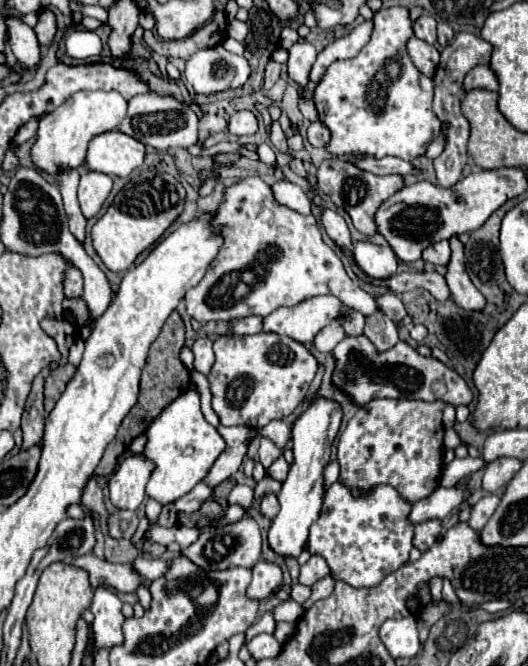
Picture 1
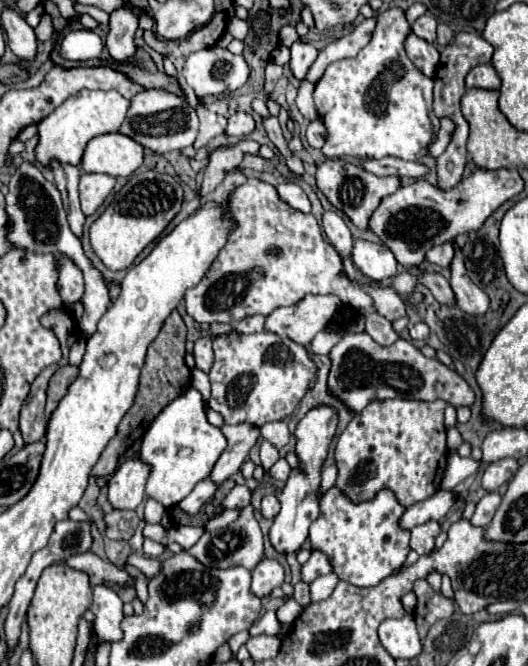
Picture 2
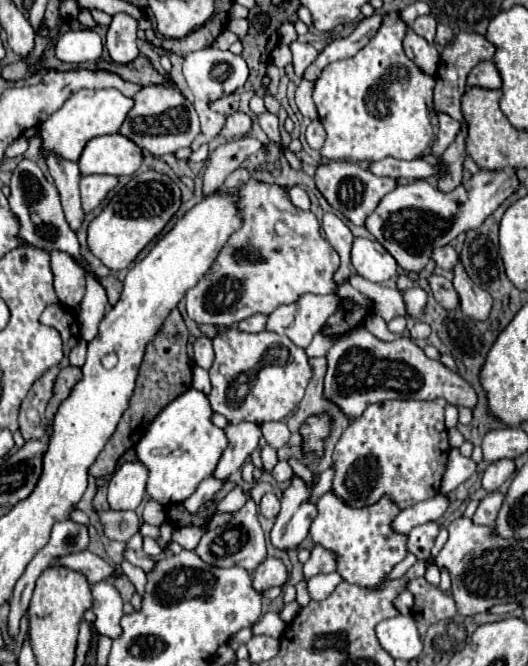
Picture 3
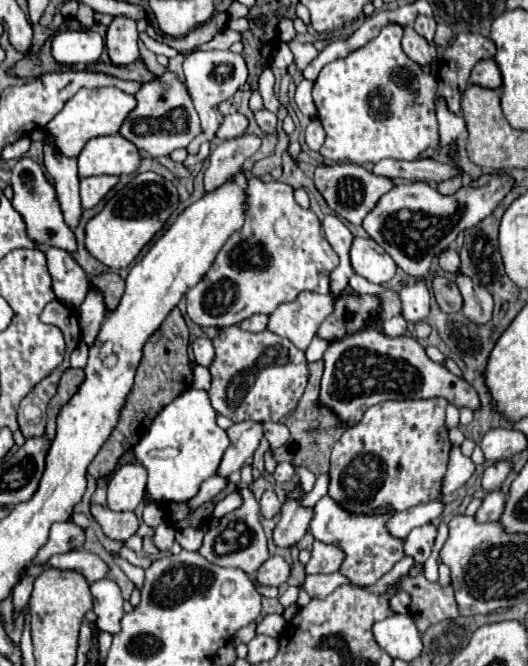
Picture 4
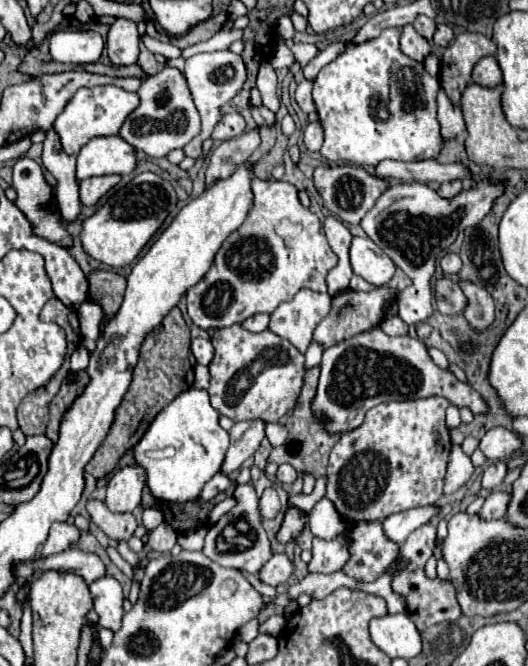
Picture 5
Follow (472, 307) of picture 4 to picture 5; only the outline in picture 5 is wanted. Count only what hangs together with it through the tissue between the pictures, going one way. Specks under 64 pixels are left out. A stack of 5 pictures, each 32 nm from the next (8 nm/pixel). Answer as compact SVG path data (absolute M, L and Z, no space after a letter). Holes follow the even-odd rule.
M460 282L460 288L468 300L466 308L464 308L464 316L466 320L476 328L476 330L484 330L492 324L494 320L494 300L492 296L480 288L480 286L472 286L472 282Z

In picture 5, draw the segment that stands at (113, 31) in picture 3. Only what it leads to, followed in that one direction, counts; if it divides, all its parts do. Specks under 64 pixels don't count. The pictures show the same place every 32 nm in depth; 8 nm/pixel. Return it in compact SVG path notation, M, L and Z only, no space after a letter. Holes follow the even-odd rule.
M116 18L116 22L108 30L106 50L114 66L128 66L138 60L138 44L140 34L136 30L136 22Z

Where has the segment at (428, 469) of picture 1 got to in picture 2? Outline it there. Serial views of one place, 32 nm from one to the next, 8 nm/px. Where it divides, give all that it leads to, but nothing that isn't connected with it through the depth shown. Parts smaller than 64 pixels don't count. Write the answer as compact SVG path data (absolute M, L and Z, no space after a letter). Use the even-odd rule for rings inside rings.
M376 400L358 412L336 444L336 486L352 502L372 500L378 490L390 488L404 506L412 506L440 488L446 468L444 400Z

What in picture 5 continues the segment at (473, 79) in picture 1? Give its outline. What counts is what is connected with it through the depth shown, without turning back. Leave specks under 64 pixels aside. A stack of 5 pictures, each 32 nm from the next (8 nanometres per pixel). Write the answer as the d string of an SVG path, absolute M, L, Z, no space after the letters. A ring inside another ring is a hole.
M486 56L480 62L476 62L472 72L472 82L486 88L496 88L502 84L502 72L494 56Z

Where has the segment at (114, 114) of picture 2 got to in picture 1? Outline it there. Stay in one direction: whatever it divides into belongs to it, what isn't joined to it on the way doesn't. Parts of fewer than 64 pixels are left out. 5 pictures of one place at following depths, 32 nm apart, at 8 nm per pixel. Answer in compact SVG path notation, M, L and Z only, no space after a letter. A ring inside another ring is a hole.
M76 92L70 96L60 108L50 112L40 120L40 128L36 132L36 142L30 150L30 158L34 166L44 174L60 174L60 170L80 168L84 166L84 158L88 152L88 144L94 136L116 130L120 120L126 116L128 102L118 92Z

